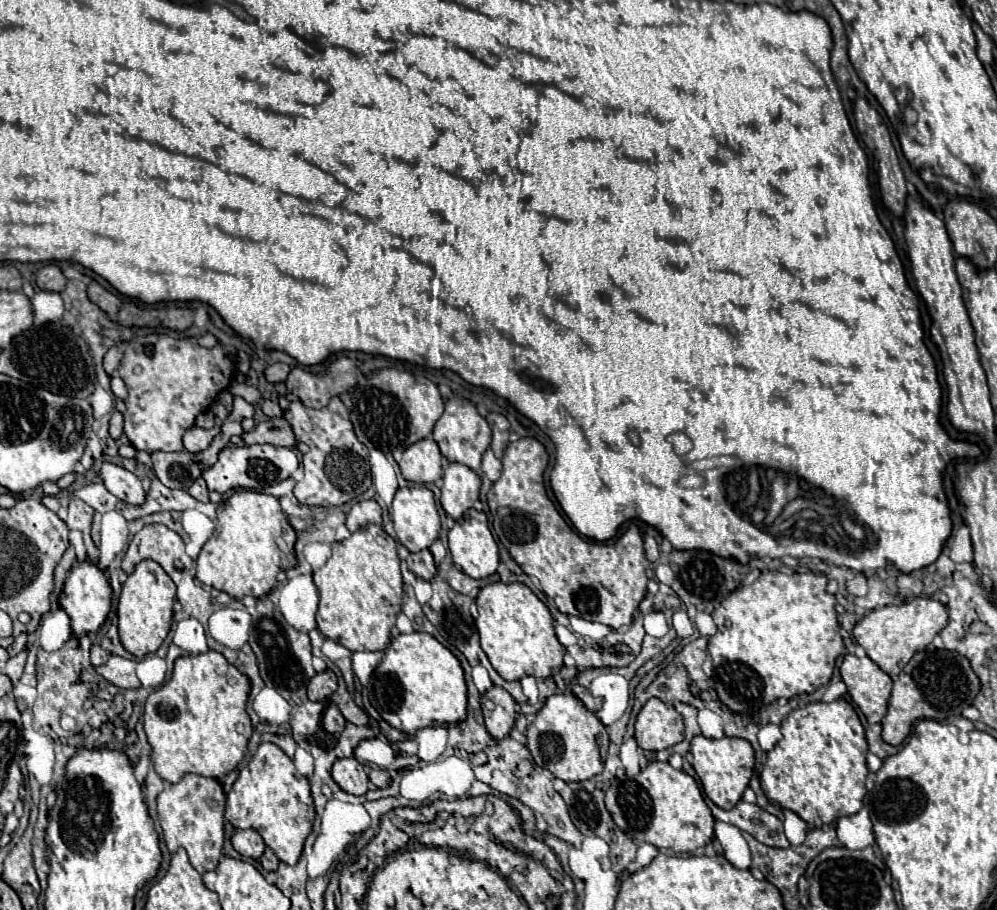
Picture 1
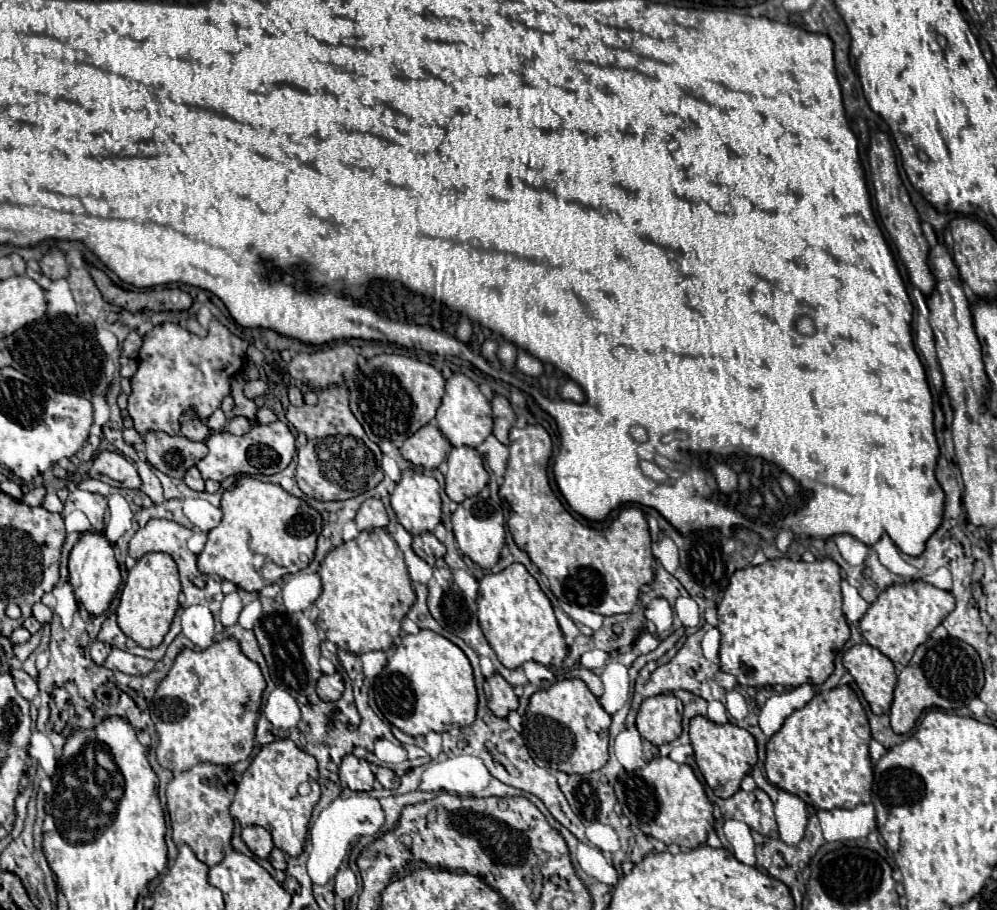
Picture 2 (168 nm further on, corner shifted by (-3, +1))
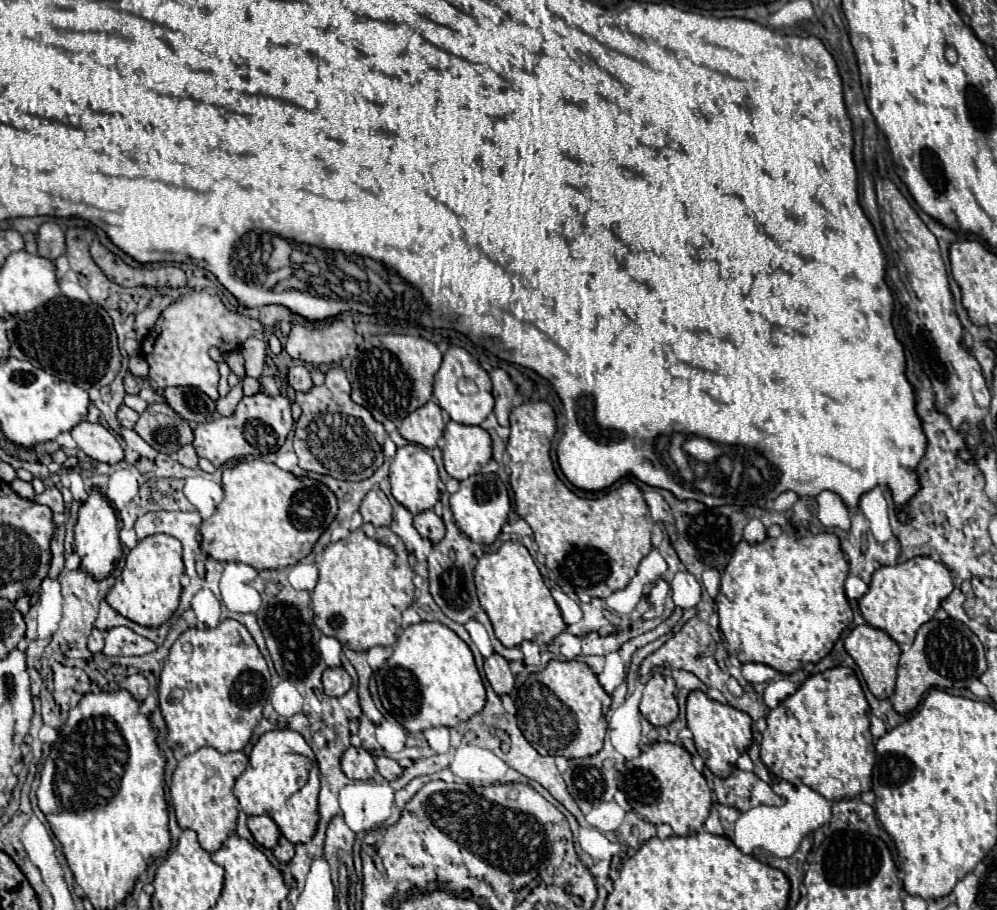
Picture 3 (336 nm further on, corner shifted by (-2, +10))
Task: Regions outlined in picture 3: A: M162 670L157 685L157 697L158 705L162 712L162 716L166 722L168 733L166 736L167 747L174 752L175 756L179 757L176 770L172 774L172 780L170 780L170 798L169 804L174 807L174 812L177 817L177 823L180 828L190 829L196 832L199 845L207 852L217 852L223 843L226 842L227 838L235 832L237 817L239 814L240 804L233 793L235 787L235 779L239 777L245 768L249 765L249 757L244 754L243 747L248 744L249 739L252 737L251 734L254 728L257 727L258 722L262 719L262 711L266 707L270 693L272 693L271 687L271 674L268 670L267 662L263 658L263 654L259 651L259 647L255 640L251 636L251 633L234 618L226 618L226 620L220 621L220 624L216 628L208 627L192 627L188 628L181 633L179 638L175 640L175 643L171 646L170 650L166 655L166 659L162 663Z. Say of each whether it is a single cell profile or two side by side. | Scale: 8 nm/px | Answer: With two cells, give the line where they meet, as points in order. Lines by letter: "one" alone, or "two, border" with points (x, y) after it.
A: two, border (241, 751), (222, 752), (210, 745), (203, 745), (179, 758)

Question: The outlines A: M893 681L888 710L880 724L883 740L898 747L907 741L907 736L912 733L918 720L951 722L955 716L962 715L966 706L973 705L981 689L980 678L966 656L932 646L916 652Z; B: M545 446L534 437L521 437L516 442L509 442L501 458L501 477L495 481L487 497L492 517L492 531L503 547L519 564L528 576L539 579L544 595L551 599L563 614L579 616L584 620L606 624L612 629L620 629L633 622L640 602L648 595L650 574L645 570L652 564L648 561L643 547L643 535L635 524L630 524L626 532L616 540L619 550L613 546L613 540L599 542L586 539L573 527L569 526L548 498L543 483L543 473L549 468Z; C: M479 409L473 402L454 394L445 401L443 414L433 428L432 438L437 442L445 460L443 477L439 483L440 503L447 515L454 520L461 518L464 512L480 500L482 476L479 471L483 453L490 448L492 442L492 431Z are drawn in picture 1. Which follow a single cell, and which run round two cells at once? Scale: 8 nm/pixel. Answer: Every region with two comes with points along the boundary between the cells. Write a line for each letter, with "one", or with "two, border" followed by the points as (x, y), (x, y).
A: one
B: one
C: two, border (445, 462), (459, 461), (478, 472)

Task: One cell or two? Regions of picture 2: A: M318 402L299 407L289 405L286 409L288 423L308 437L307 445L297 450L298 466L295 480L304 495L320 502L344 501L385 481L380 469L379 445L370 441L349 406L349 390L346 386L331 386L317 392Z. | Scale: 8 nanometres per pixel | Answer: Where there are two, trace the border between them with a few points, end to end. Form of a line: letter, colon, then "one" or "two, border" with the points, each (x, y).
A: one

